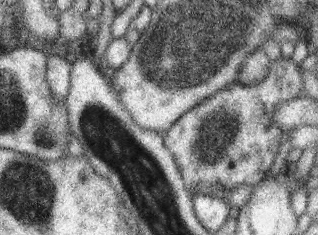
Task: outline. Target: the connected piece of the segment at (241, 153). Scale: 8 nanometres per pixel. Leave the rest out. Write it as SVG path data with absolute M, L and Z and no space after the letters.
M280 57L270 60L263 80L249 86L233 82L184 112L162 137L165 149L180 168L185 189L193 195L193 188L203 183L237 191L264 179L282 132L271 122L271 113L277 103L302 96L302 88L298 65Z

